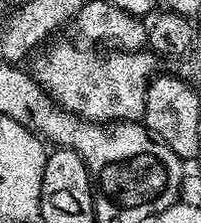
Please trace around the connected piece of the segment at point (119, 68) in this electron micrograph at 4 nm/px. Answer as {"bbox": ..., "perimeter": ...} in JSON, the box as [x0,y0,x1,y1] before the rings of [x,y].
{"bbox":[28,42,160,124],"perimeter":[[[58,42],[43,54],[35,53],[28,70],[59,106],[81,118],[103,124],[139,121],[150,80],[160,70],[159,59],[146,48],[136,51],[114,48],[108,53],[111,54],[98,55],[94,50],[81,50],[70,42]]]}

